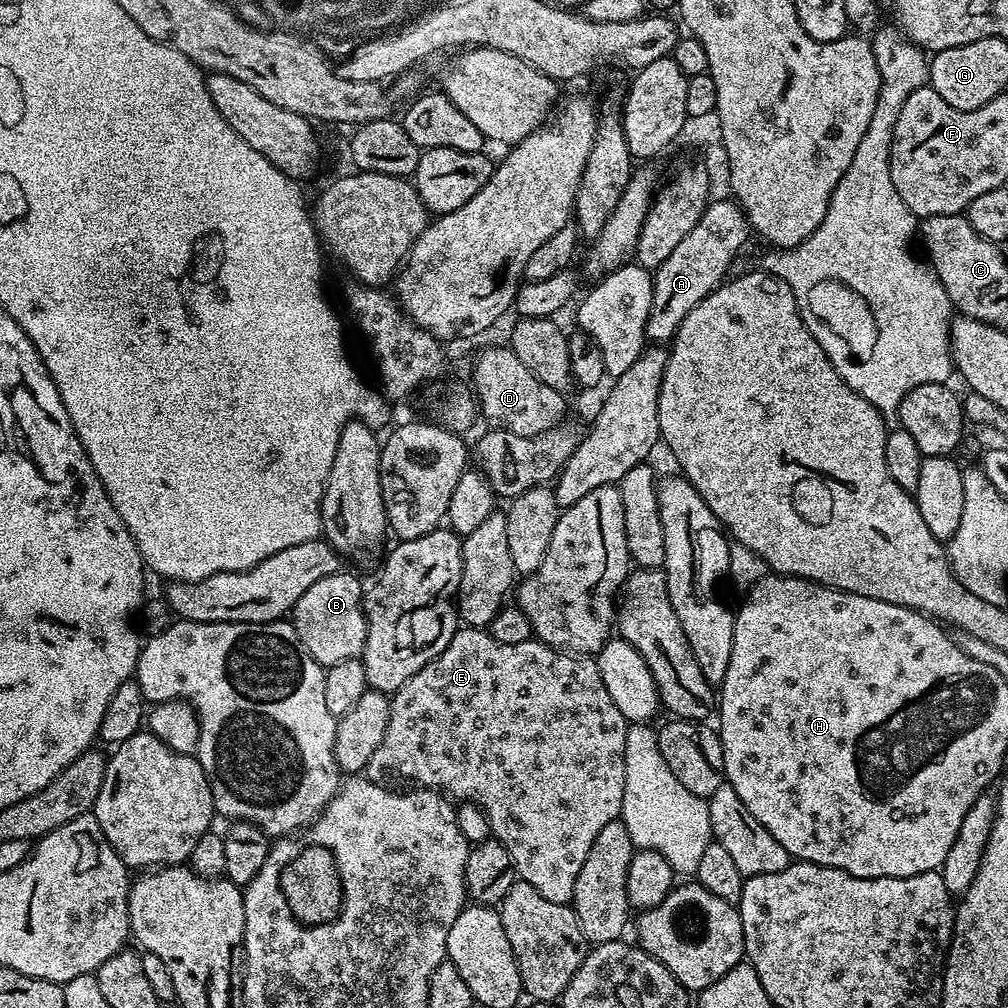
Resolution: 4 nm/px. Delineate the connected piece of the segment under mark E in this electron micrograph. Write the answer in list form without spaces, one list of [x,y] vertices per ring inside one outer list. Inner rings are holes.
[[[457,627],[454,638],[414,678],[406,681],[401,688],[391,693],[390,722],[386,722],[386,734],[382,734],[382,742],[378,742],[378,750],[370,754],[370,762],[366,769],[367,779],[383,781],[383,776],[401,776],[404,780],[413,780],[413,785],[421,788],[435,788],[447,794],[453,801],[468,801],[479,806],[489,820],[491,835],[506,850],[510,850],[512,865],[516,868],[519,879],[530,882],[539,894],[543,892],[569,892],[574,894],[574,882],[578,882],[578,870],[586,862],[586,854],[590,854],[590,846],[594,846],[594,838],[598,838],[598,830],[606,826],[606,822],[614,822],[622,810],[622,798],[626,786],[626,734],[629,721],[614,706],[614,698],[606,691],[602,682],[602,674],[598,674],[595,659],[588,654],[566,652],[551,648],[533,638],[526,642],[498,642],[483,628]]]

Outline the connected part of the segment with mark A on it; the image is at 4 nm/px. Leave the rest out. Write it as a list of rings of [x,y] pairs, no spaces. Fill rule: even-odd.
[[[713,199],[704,207],[702,218],[698,218],[698,226],[678,242],[678,246],[654,269],[652,278],[652,297],[650,298],[650,314],[646,318],[645,337],[652,342],[668,342],[676,335],[678,326],[682,326],[682,318],[702,302],[729,275],[728,267],[736,256],[736,251],[750,237],[748,219],[735,199]]]

